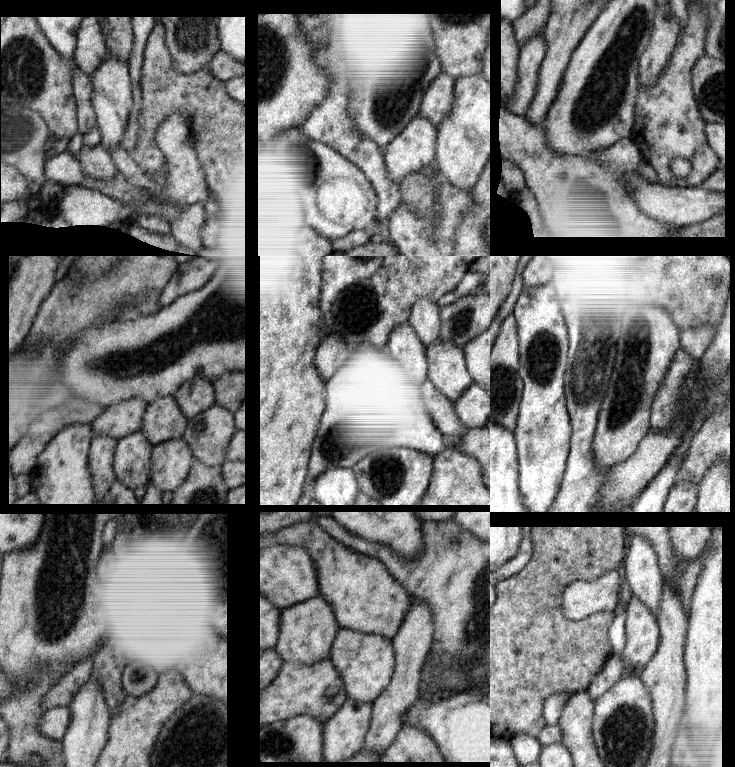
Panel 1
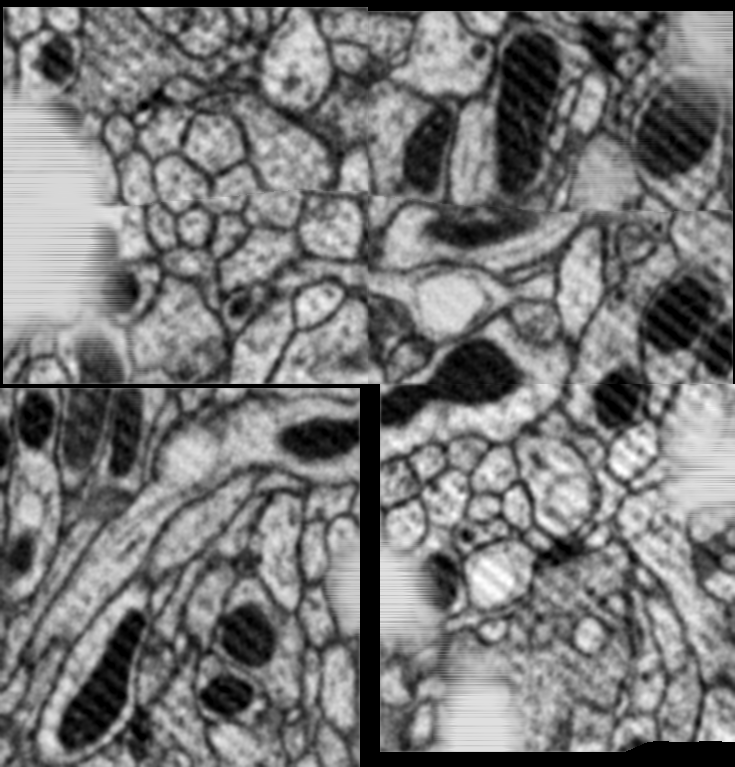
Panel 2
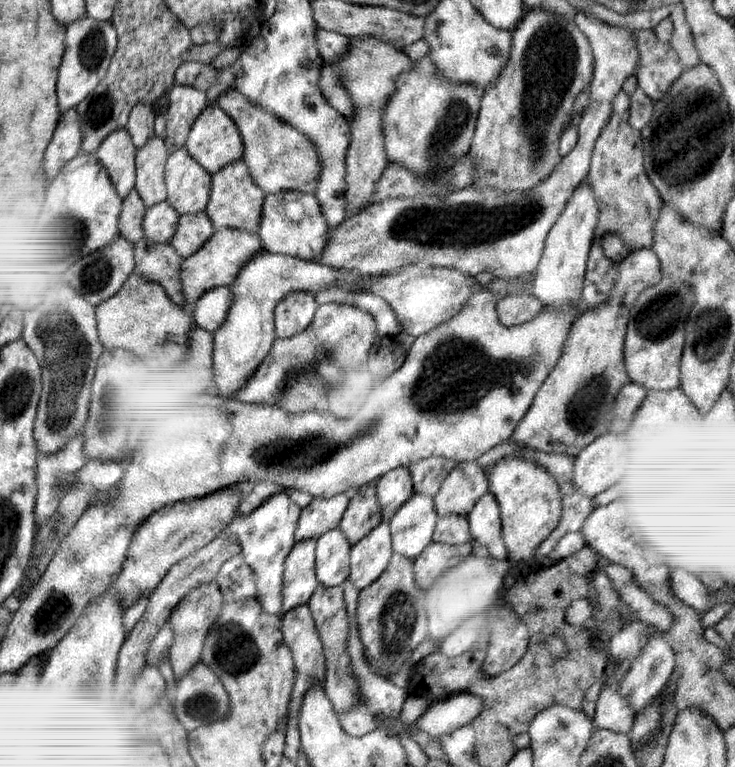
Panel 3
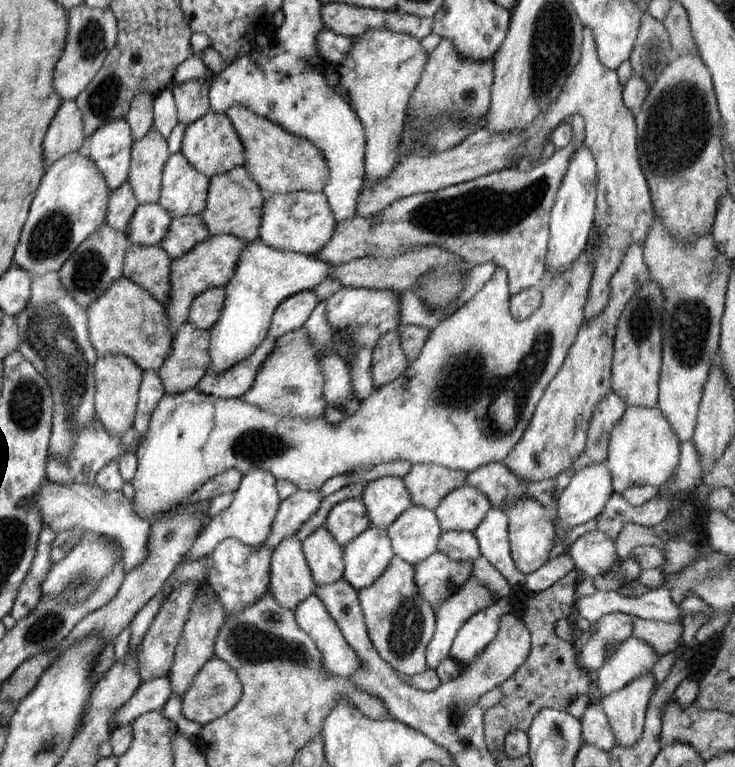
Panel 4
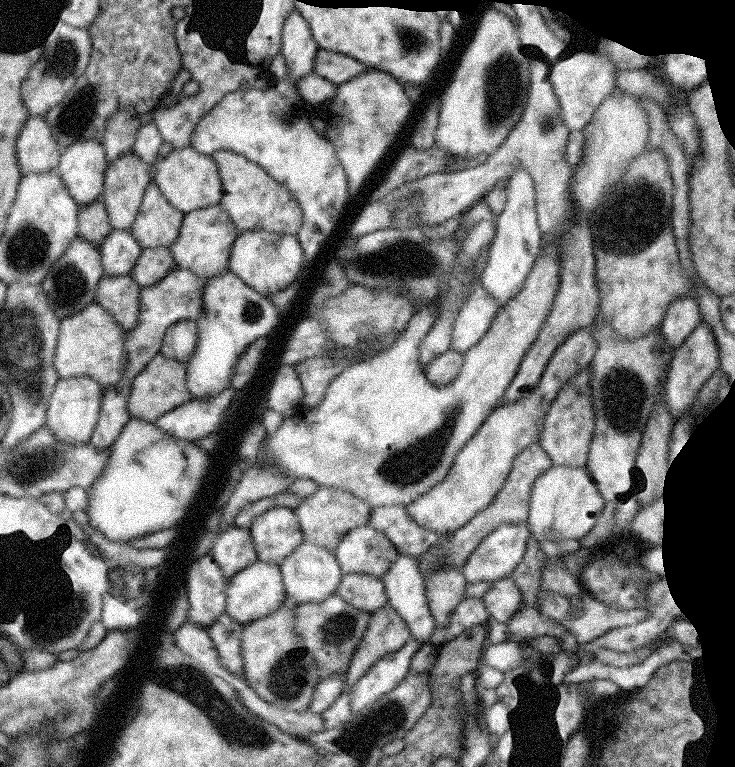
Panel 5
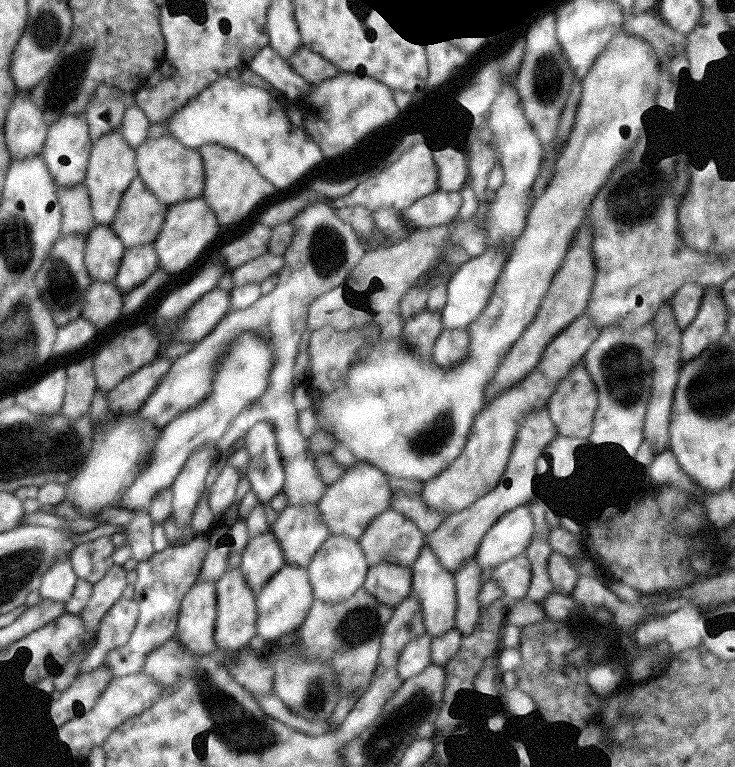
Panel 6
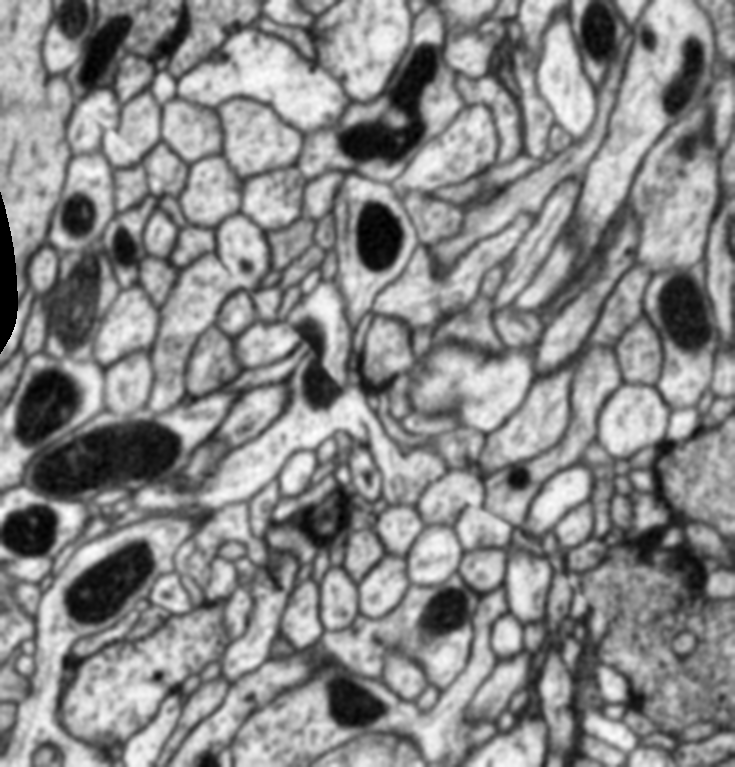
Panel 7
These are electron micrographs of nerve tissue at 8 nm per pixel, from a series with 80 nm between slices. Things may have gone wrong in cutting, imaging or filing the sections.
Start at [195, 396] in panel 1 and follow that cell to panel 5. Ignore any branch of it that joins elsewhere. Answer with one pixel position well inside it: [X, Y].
[275, 534]

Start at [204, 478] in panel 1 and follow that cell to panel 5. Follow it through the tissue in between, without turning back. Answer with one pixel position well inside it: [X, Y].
[279, 669]

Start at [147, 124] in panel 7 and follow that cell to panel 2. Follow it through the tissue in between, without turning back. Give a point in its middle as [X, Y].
[135, 170]

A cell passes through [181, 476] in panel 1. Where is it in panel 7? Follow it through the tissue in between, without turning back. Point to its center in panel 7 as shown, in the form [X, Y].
[382, 590]

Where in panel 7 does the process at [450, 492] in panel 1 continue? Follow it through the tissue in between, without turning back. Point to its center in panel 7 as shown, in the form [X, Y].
[131, 323]

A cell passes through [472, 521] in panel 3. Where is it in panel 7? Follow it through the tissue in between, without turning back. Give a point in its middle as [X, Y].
[528, 579]

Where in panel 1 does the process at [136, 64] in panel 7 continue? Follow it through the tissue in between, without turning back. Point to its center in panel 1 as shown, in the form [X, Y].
[425, 314]

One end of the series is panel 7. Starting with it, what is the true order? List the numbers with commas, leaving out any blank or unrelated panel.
7, 6, 5, 4, 3, 2, 1

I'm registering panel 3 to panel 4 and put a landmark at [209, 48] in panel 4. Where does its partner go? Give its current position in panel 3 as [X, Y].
[203, 44]

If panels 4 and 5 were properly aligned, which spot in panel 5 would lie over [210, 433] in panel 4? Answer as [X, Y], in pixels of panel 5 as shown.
[181, 476]

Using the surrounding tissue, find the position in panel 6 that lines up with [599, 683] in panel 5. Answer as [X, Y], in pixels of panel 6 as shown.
[625, 674]

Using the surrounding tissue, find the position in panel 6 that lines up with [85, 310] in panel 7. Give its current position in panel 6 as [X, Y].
[24, 345]

